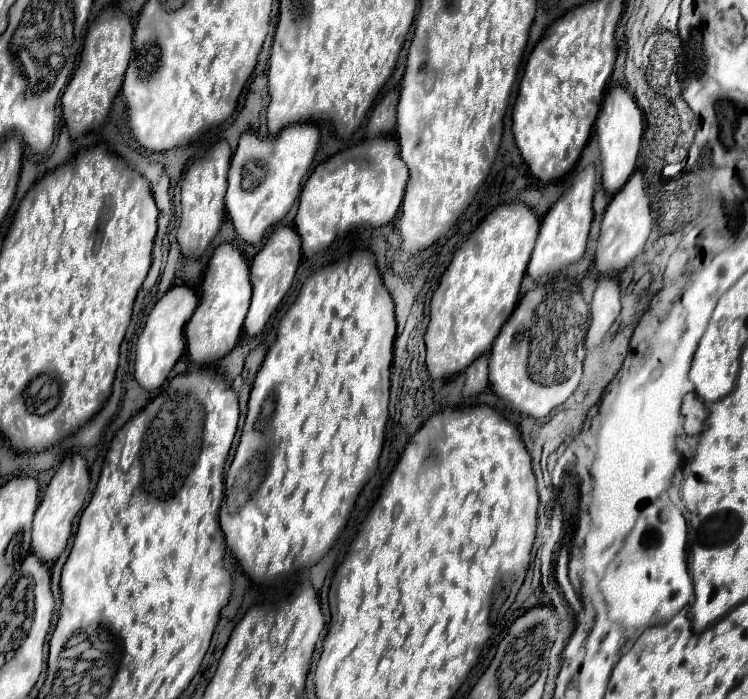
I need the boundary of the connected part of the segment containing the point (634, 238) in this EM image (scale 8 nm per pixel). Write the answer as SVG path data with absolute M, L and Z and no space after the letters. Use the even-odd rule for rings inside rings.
M635 172L631 180L613 196L609 202L603 220L601 220L601 236L597 240L597 250L595 250L595 268L599 274L605 276L615 276L619 274L625 266L633 262L633 258L643 250L649 232L653 226L653 216L651 216L651 204L645 188L645 180L641 172Z

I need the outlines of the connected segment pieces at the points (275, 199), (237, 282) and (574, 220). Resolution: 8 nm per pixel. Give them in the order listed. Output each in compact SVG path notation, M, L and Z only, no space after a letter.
M311 122L289 124L273 138L271 150L263 150L263 140L255 132L245 132L233 154L229 168L229 188L225 194L227 214L243 242L257 244L267 228L277 224L299 196L301 182L307 176L319 146L319 128Z
M223 242L221 246L215 248L207 264L207 272L201 284L201 302L185 328L187 352L195 364L201 366L201 364L215 362L223 358L229 350L233 350L243 328L249 300L251 300L249 266L243 254L235 246L231 246L229 242Z
M587 166L585 170L581 170L573 178L571 188L545 214L545 218L541 222L539 238L537 238L537 244L533 248L533 254L531 254L531 260L529 260L529 268L527 268L527 274L531 278L537 280L543 274L563 270L565 266L577 262L583 256L585 246L587 246L589 226L591 226L591 220L593 220L593 208L591 208L593 186L595 186L595 166Z

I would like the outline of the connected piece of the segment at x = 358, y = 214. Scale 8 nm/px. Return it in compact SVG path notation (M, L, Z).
M379 136L365 140L319 164L303 186L295 216L303 254L313 256L325 250L335 240L337 232L351 224L369 224L377 228L391 222L401 206L407 180L409 170L399 158L399 146L393 138Z

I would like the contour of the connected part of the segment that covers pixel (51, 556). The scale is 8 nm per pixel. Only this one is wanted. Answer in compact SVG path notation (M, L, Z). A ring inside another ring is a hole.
M73 454L67 456L59 468L55 470L45 496L35 512L33 518L33 540L31 540L31 548L33 552L47 562L55 562L61 552L67 546L67 540L71 536L71 526L73 526L73 518L81 512L83 504L85 504L85 496L89 492L89 472L87 472L87 462L83 456Z

